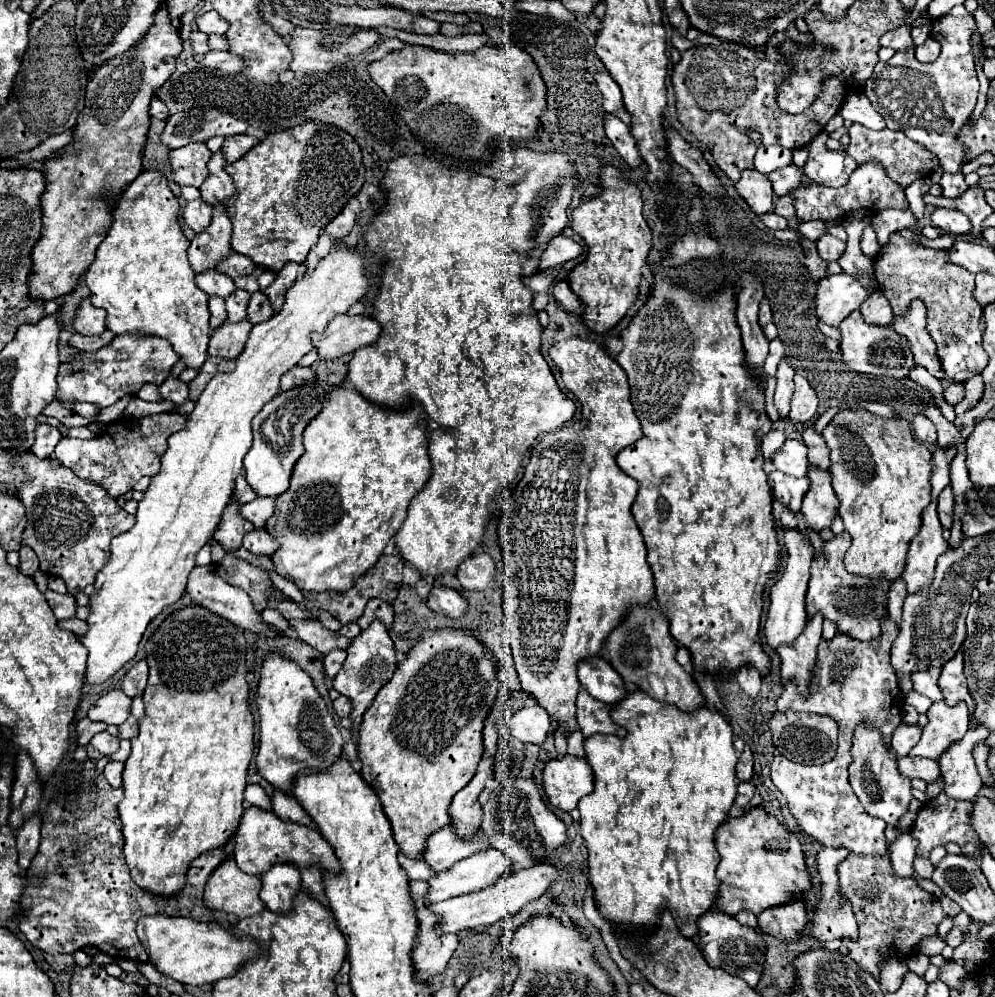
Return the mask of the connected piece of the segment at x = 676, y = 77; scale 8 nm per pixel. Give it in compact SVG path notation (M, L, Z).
M792 24L785 34L773 34L764 51L757 51L735 41L699 33L691 49L681 53L681 61L673 69L673 87L677 95L677 115L681 125L713 153L717 165L733 183L739 181L743 169L753 167L753 157L757 151L757 147L747 141L745 131L759 131L763 145L801 149L825 129L827 121L841 109L845 101L847 91L843 89L843 83L829 79L823 83L819 99L805 113L783 113L775 105L775 85L787 75L787 66L779 59L779 45L785 39L793 39L800 47L814 43L811 34L805 34L806 37L792 37L798 35L803 34Z

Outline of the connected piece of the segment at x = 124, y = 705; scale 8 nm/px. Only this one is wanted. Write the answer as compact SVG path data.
M111 689L95 705L89 707L87 717L91 721L103 721L107 725L121 725L127 721L131 713L131 697L127 697L121 689Z

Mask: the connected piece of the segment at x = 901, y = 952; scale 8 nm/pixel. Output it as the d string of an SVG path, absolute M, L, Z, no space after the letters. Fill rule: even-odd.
M849 855L839 865L841 893L853 903L853 913L859 923L857 941L841 941L839 951L847 953L861 969L867 969L873 977L879 975L879 961L889 957L907 957L913 953L923 937L937 933L939 923L947 917L941 901L917 885L917 881L901 879L891 869L889 857L875 855Z

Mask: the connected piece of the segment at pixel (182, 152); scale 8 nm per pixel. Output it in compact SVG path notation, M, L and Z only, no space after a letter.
M189 143L169 151L169 163L173 169L173 181L179 185L201 187L207 179L207 161L211 151L205 143Z

